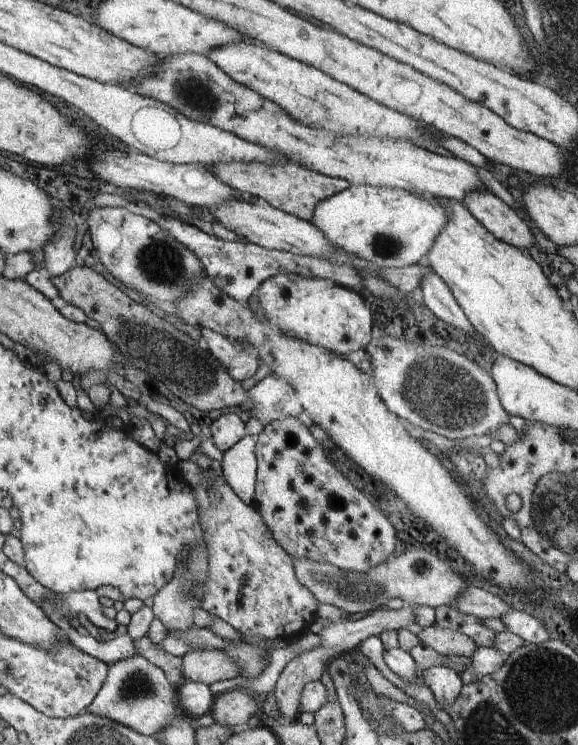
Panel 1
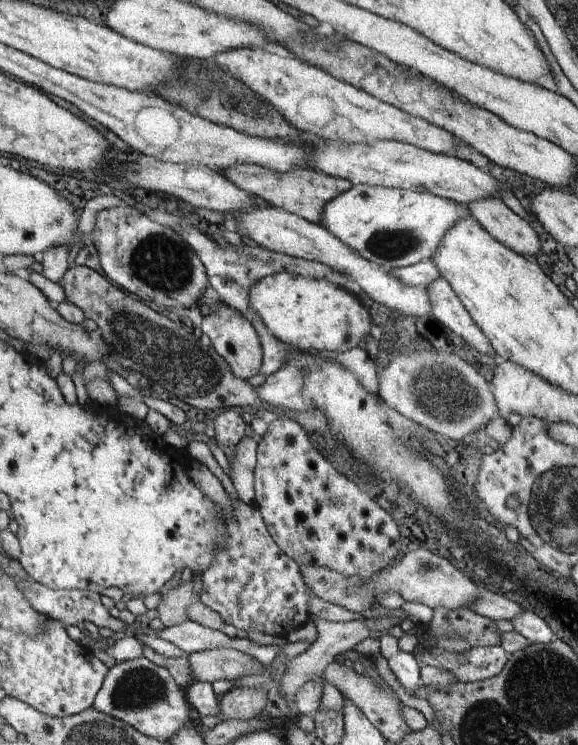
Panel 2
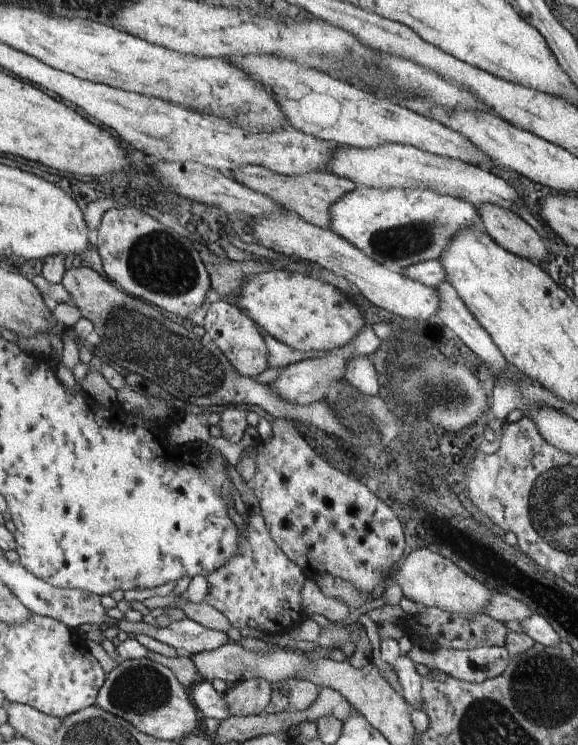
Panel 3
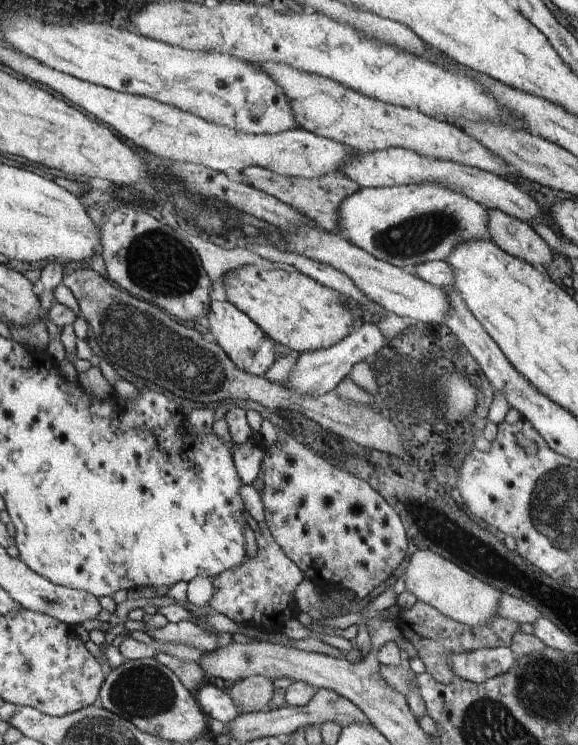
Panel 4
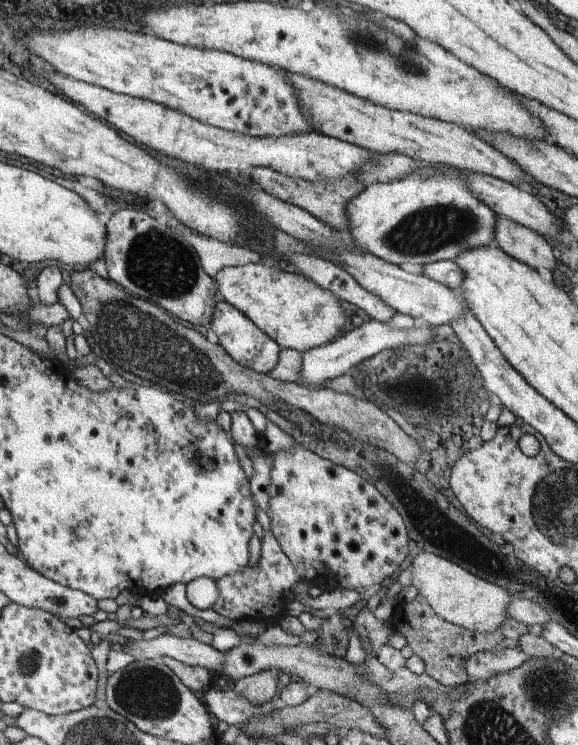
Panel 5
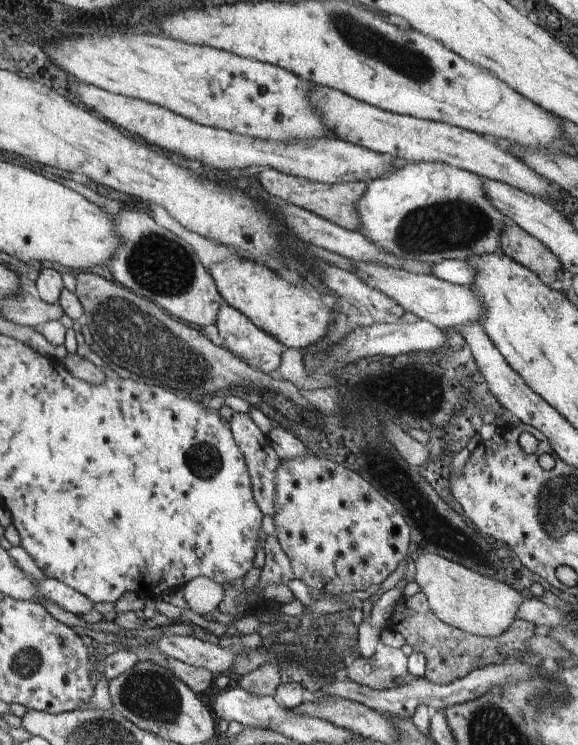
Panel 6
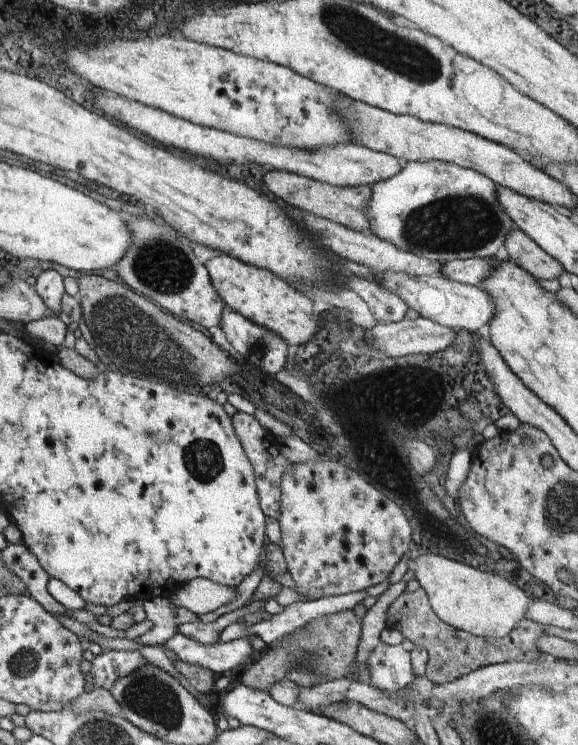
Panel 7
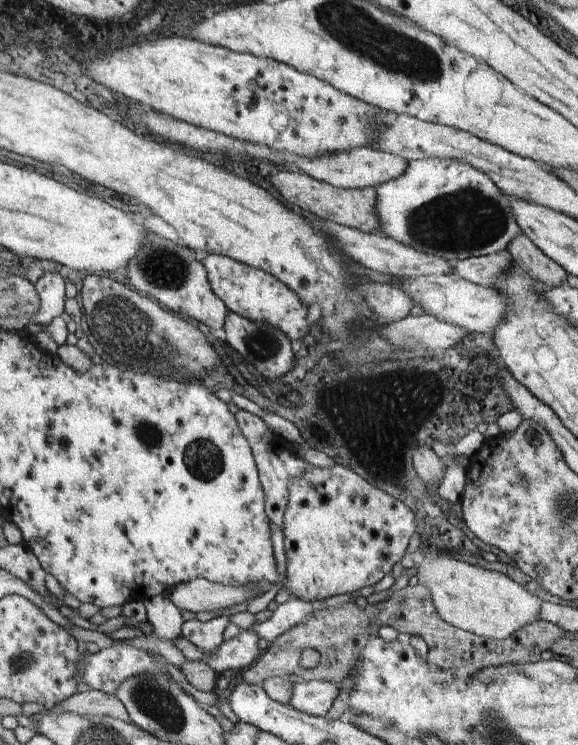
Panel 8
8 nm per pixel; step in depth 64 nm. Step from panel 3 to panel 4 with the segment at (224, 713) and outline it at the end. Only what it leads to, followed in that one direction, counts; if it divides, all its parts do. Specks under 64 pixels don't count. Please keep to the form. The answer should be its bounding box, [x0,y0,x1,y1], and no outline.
[194,681,242,723]

